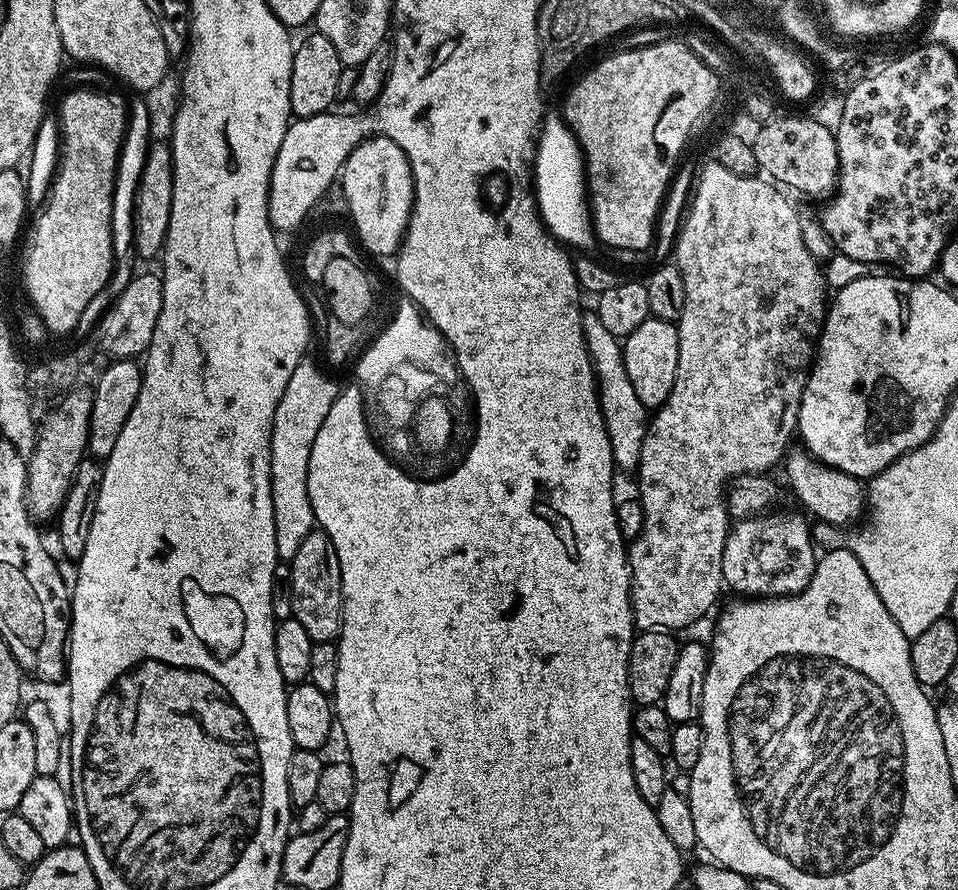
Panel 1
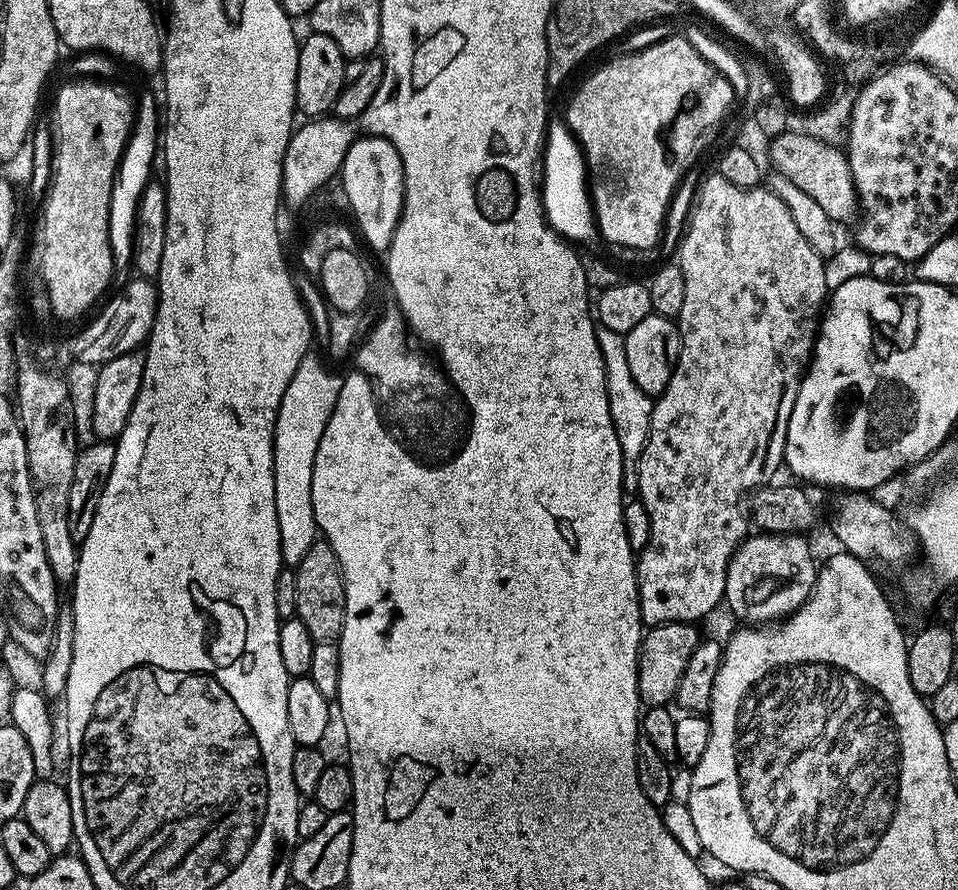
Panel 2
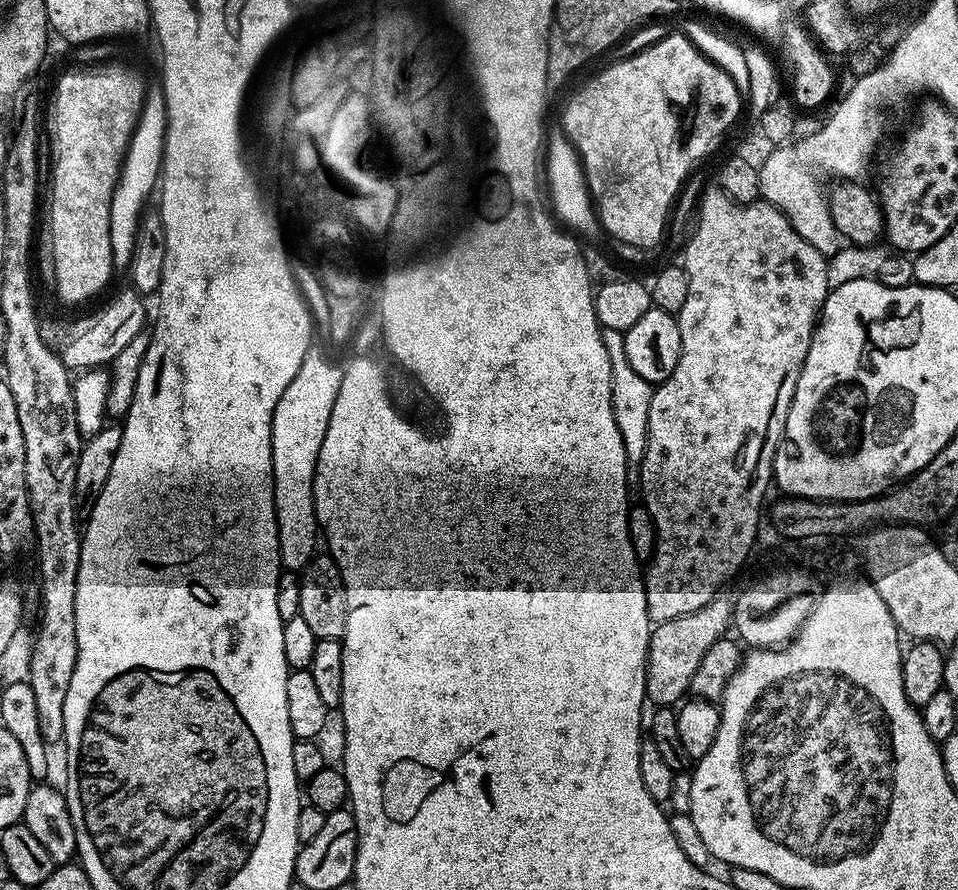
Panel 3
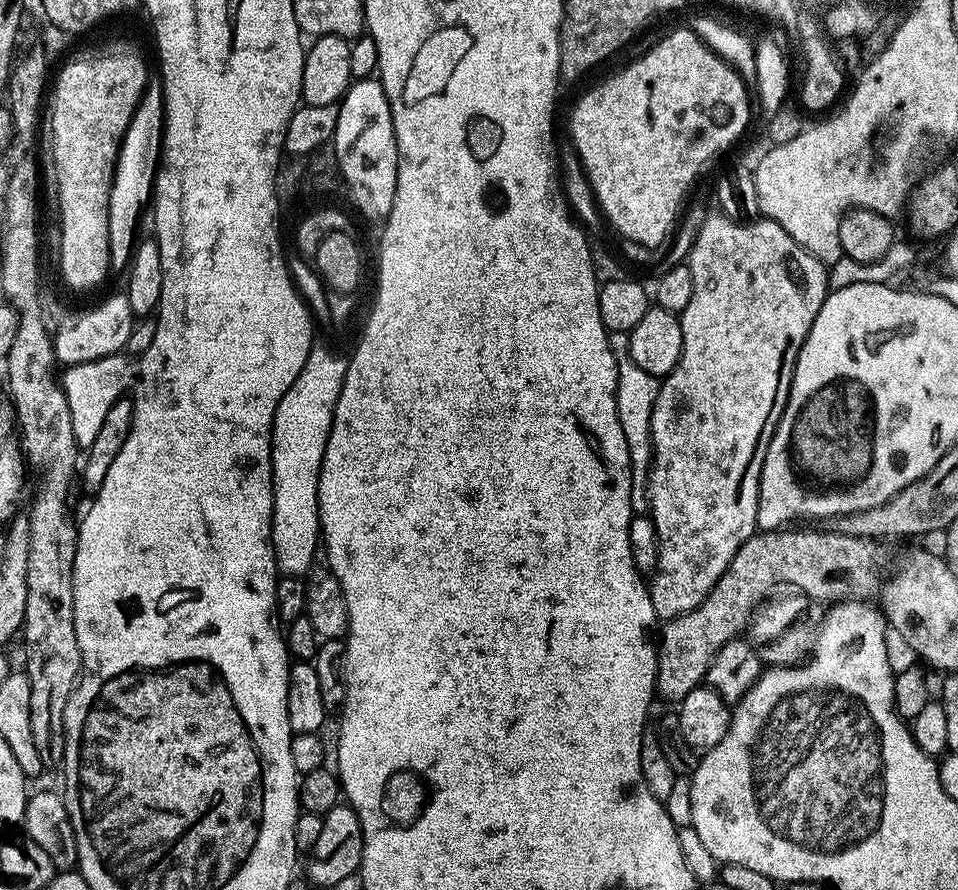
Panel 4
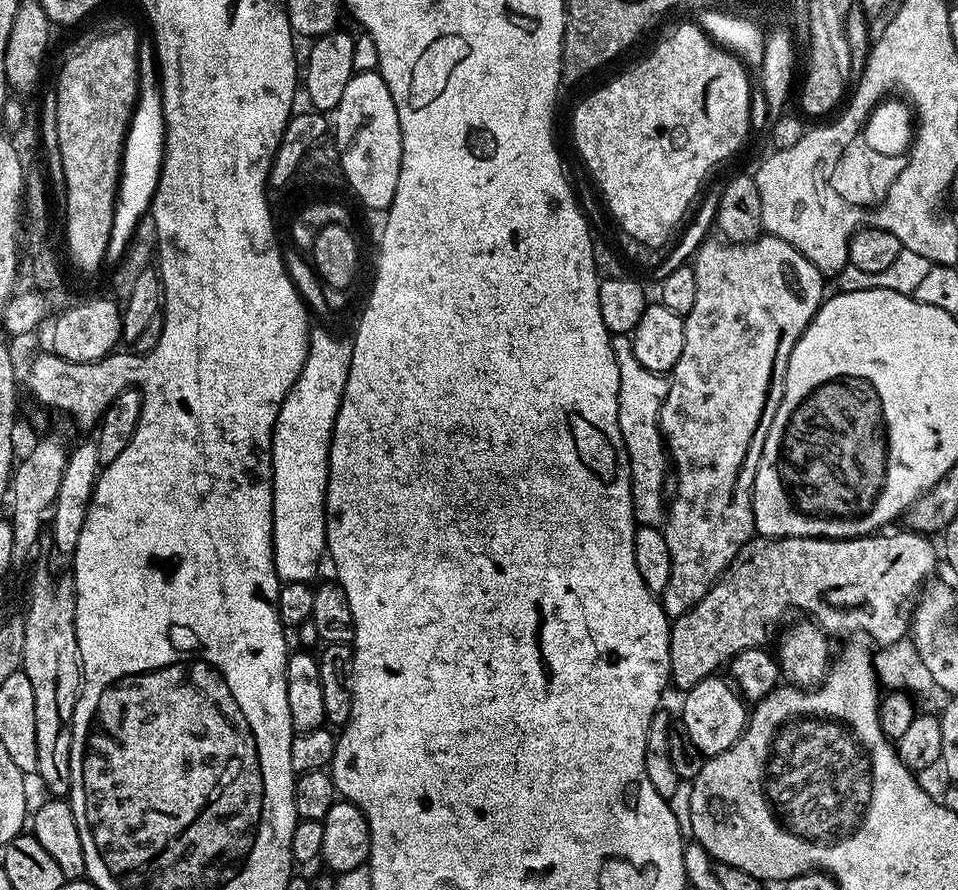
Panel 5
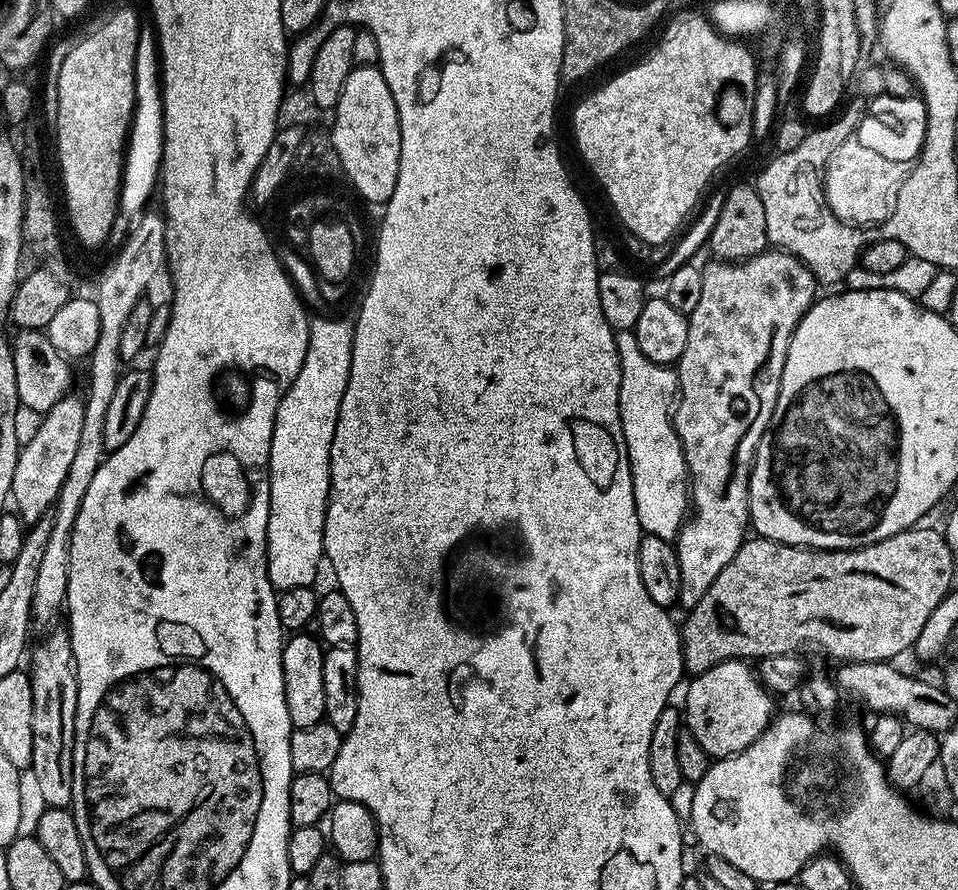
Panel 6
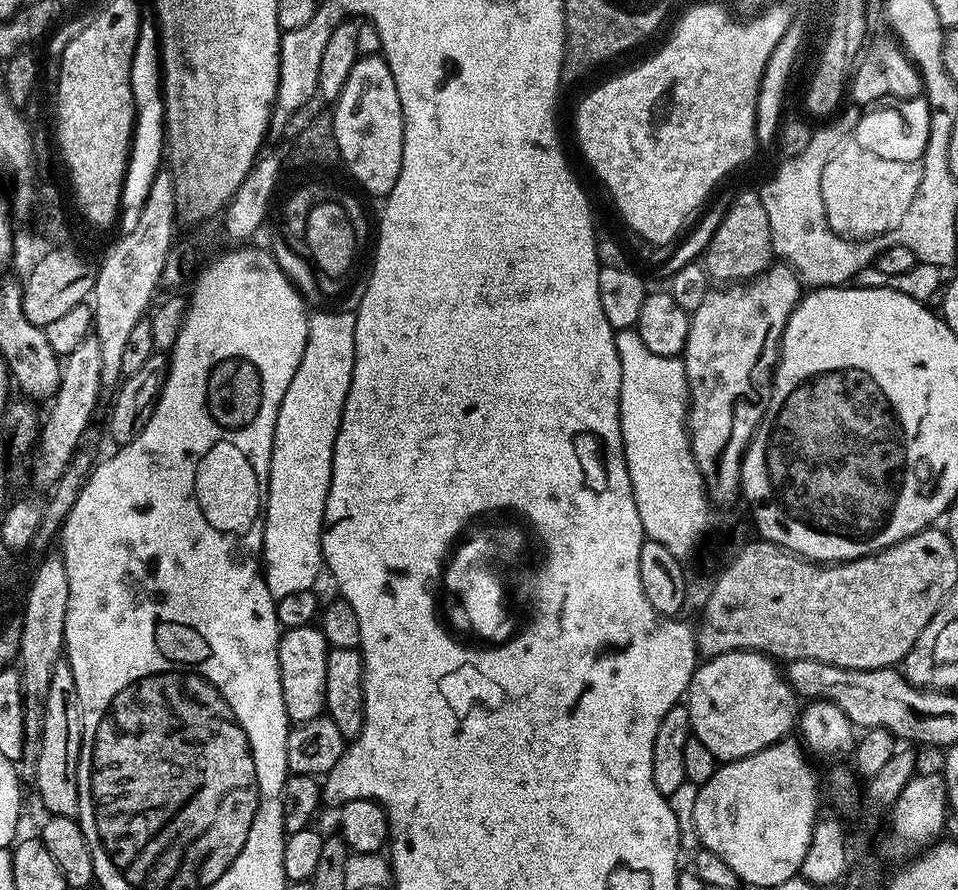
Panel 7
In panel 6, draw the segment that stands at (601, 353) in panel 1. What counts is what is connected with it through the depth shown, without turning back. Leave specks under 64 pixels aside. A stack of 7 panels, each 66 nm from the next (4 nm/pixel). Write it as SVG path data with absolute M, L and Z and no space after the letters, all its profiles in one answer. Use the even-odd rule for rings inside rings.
M635 331L616 332L615 338L620 359L620 389L618 390L620 421L632 471L634 506L638 514L640 531L645 536L675 541L690 512L690 481L685 475L684 451L682 442L672 425L672 413L678 399L676 368L667 364L650 362L650 358L646 358L646 354L642 354L642 350L638 350Z

